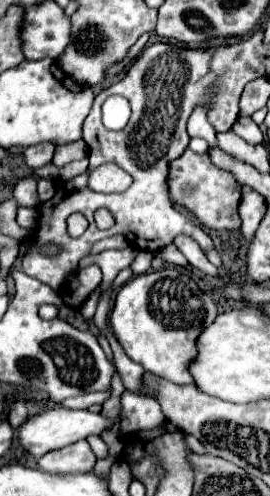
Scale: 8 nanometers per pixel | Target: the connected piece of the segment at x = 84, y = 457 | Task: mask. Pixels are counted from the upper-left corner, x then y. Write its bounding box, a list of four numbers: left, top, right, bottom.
[39,439,97,473]

